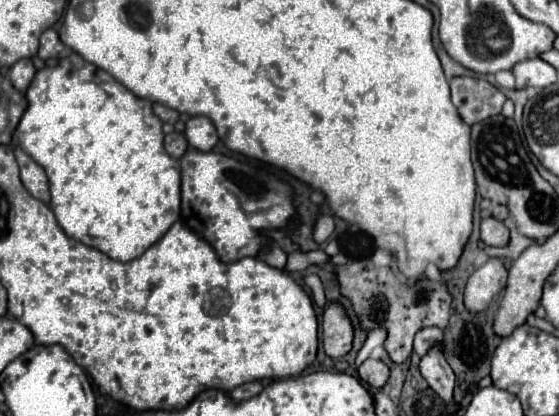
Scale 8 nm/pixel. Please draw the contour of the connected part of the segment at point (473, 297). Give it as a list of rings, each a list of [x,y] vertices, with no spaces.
[[[489,258],[479,266],[465,284],[465,306],[471,312],[481,312],[489,306],[495,294],[507,284],[507,268],[499,258]]]

